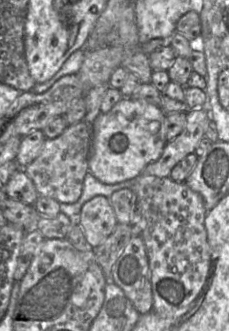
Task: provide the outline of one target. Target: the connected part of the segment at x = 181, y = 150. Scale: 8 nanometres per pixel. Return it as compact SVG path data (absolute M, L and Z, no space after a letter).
M204 108L191 109L186 113L186 124L182 132L166 143L159 159L148 164L141 175L169 177L175 165L194 153L205 140L205 129L209 120L210 114Z

